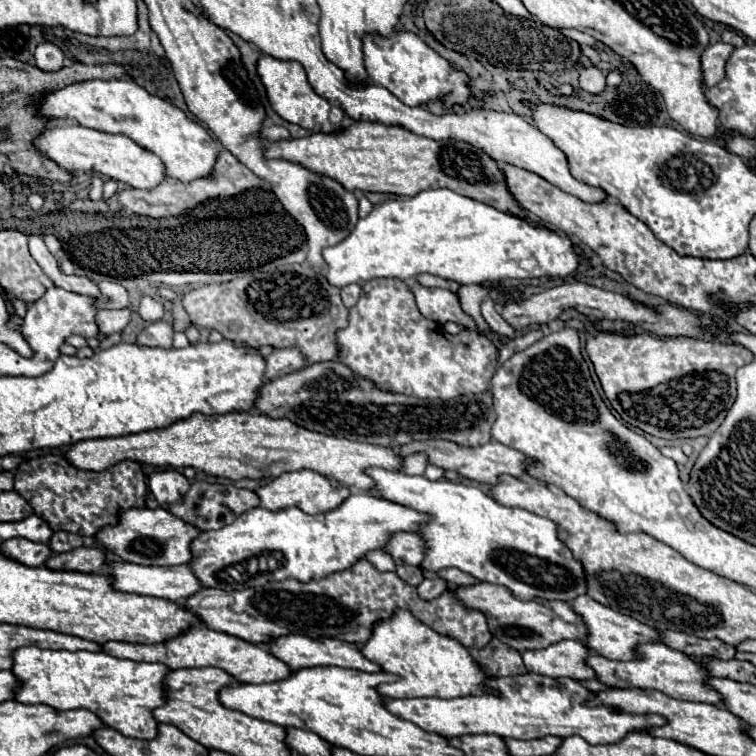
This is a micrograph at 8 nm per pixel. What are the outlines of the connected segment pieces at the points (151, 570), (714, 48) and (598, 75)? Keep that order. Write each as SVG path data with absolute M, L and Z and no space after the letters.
M113 563L111 569L113 587L127 593L153 595L183 603L189 595L195 595L201 589L197 575L189 571L189 565L145 567L135 563Z
M715 43L709 45L701 55L701 67L705 77L705 87L715 87L725 77L725 63L729 55L733 53L733 45L727 43Z
M587 67L581 71L579 87L587 93L601 93L605 89L605 75L597 67Z

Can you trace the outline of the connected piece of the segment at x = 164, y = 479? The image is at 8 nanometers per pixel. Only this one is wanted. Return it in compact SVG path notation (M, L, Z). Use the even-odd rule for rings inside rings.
M163 469L149 475L149 489L155 495L159 507L165 507L165 503L179 503L189 487L191 483L175 469Z

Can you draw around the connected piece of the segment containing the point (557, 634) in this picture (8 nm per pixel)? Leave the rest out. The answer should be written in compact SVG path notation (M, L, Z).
M479 583L473 587L457 587L457 597L463 601L463 605L479 609L485 613L489 629L493 635L497 635L499 641L507 643L509 647L517 651L535 651L551 647L553 643L559 643L561 639L573 639L583 641L585 635L589 635L585 623L581 623L581 615L569 607L565 601L521 601L511 591L505 591L505 587L493 587L491 583Z

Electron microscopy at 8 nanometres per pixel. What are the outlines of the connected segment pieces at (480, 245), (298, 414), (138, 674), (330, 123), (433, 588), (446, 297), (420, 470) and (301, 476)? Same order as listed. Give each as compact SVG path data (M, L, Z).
M429 189L429 191L421 191L419 195L415 197L407 197L407 199L391 199L391 201L385 201L385 203L379 203L373 207L373 211L365 217L365 219L359 219L355 229L349 233L349 237L345 237L341 243L333 245L333 247L327 247L323 251L323 259L325 259L325 265L327 269L323 271L325 279L329 283L333 283L335 287L345 287L349 283L367 283L371 279L377 279L377 277L395 277L395 279L411 279L419 273L429 273L429 275L437 275L437 277L443 277L443 279L453 279L455 283L461 283L461 285L469 285L469 283L499 283L501 279L527 279L527 277L567 277L569 273L573 273L581 261L581 257L577 257L573 253L573 241L571 237L561 237L557 235L555 231L551 229L539 229L539 227L531 227L527 225L523 219L519 217L513 217L513 215L507 215L503 211L497 211L495 207L491 205L485 205L485 203L479 203L475 199L469 199L469 197L463 197L459 193L453 193L451 189Z
M325 361L325 363L313 363L307 369L277 377L273 381L267 381L261 387L261 397L255 403L255 409L265 413L267 417L279 419L287 417L293 423L313 429L325 435L335 435L335 437L347 437L353 441L363 441L363 443L375 443L383 447L397 447L401 443L413 443L413 441L425 441L425 439L449 439L461 447L477 447L485 445L491 441L491 427L493 419L497 419L497 413L493 411L493 395L491 391L475 395L461 395L457 399L419 399L411 395L401 395L401 393L391 393L391 391L381 391L379 387L373 387L369 379L361 379L357 373L349 371L345 363L341 361Z
M21 647L13 655L11 671L23 681L15 697L21 703L43 703L59 711L89 709L101 717L107 727L127 737L157 737L159 723L153 719L153 709L165 705L165 675L171 671L163 663L135 663L91 651L69 653L41 647Z
M263 55L257 61L257 73L267 89L269 101L273 105L273 109L289 123L295 123L307 131L319 131L319 133L339 133L343 131L343 119L345 113L339 107L333 107L327 99L321 99L313 87L309 87L307 75L303 71L303 67L295 61L279 61L273 59L269 55Z
M437 577L437 579L423 579L423 583L417 587L421 599L435 599L435 597L439 597L445 589L447 589L447 583L445 583L445 579L441 579L441 577Z
M413 283L411 289L415 293L417 307L419 307L419 311L421 311L423 317L433 319L435 323L441 323L441 325L447 323L447 321L453 321L457 325L463 325L467 331L479 331L479 333L483 333L477 327L475 319L461 309L459 297L453 295L453 291L427 289L427 287L421 287L419 283Z
M409 455L409 457L405 457L403 473L407 473L407 475L423 475L427 465L429 465L429 459L425 459L425 455Z
M297 471L297 473L283 473L279 479L273 479L265 487L257 489L257 495L261 499L261 507L269 511L285 509L285 507L297 507L305 513L325 513L331 511L333 507L339 507L347 497L349 489L343 483L337 483L335 479L329 479L325 475L317 475L315 471Z

